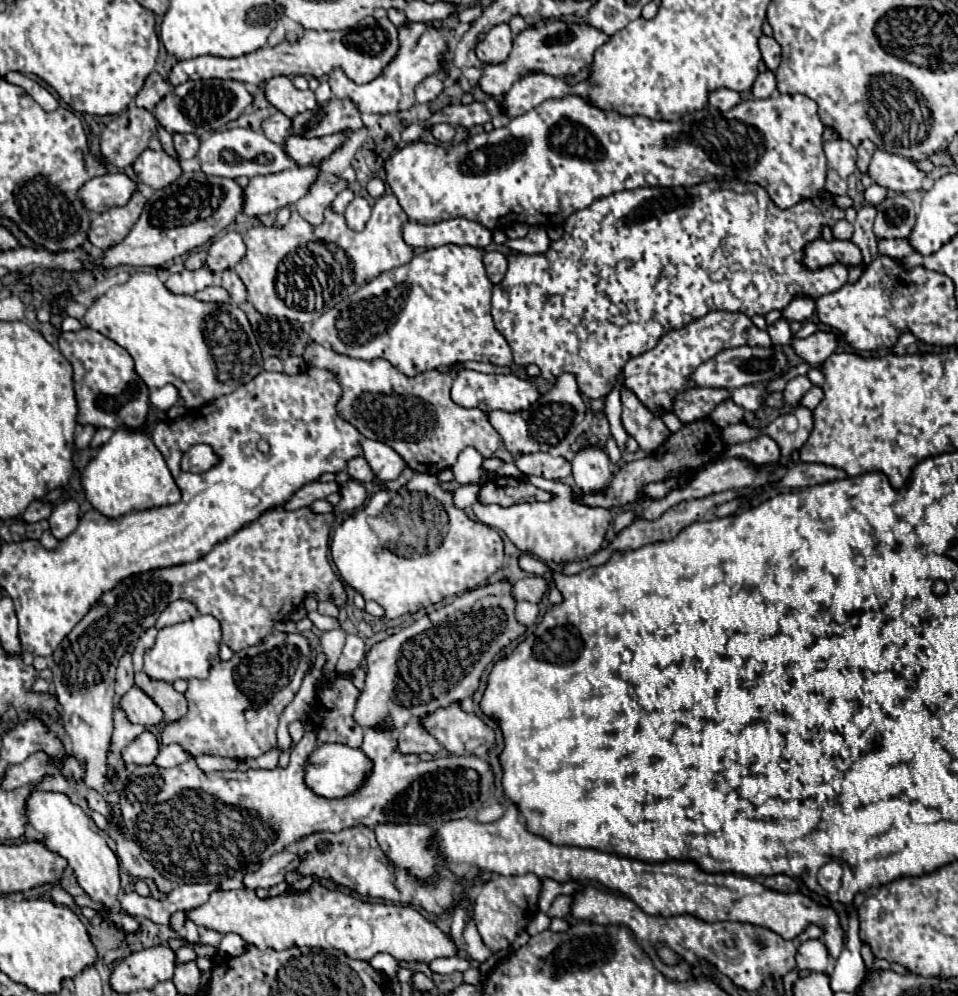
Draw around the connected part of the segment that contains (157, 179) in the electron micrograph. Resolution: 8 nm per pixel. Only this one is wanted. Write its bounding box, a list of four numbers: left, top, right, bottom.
[134,149,182,189]

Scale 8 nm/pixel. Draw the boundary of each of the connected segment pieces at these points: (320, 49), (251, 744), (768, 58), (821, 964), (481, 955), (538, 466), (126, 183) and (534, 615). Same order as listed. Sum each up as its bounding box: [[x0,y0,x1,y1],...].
[[168,17,400,86],[162,631,310,761],[760,35,780,71],[796,939,829,972],[464,917,492,963],[514,453,572,479],[78,173,136,213],[516,601,538,627]]

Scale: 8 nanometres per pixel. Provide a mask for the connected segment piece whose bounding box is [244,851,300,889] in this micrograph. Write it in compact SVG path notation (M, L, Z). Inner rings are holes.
M282 851L278 855L272 855L258 871L244 875L244 885L248 889L268 889L272 885L278 885L284 881L288 873L292 873L300 865L300 855L292 851Z

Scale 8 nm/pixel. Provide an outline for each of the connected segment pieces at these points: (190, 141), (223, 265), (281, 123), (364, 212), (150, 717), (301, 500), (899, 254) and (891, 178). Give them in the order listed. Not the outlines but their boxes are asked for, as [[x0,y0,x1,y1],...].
[[174,133,200,159],[206,231,244,273],[262,113,290,143],[344,197,370,229],[122,687,164,727],[284,481,340,509],[878,239,914,259],[866,149,926,193]]

